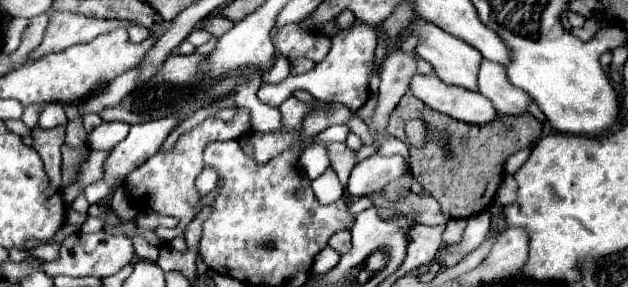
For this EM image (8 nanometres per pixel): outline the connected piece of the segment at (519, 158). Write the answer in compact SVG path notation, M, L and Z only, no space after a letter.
M531 149L521 150L511 155L505 163L505 171L507 174L515 174L518 169L526 162L530 155Z

